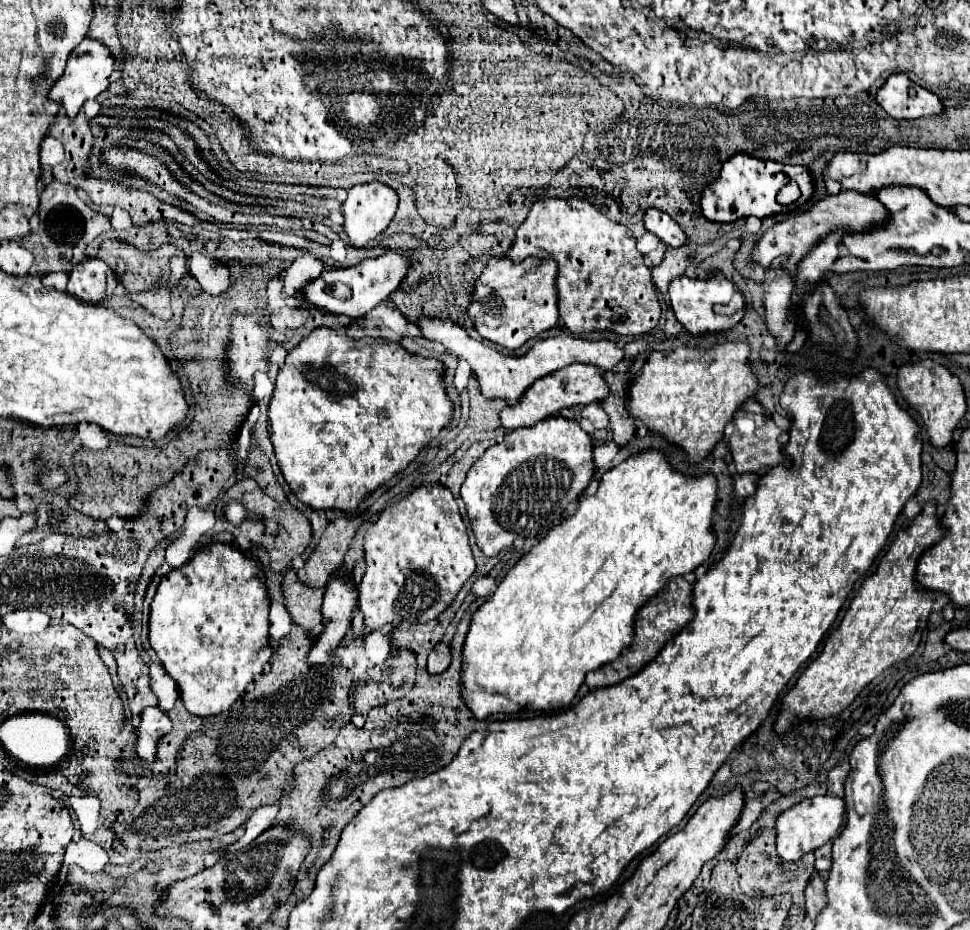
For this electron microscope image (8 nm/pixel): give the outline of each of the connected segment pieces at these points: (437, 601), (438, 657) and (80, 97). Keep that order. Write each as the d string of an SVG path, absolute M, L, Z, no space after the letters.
M426 483L402 501L386 507L364 535L366 573L358 587L364 629L382 631L386 623L408 629L442 613L474 573L466 525L444 485Z
M438 643L428 655L428 673L438 675L450 665L450 647L446 643Z
M86 37L86 39L70 53L66 71L64 71L64 75L54 83L54 87L50 89L48 97L54 99L54 101L62 101L62 105L64 105L68 117L74 117L74 115L80 111L80 107L84 105L84 101L96 99L104 89L108 89L112 71L114 71L114 55L112 55L112 51L110 51L102 41L96 41L96 39L92 39L92 37Z

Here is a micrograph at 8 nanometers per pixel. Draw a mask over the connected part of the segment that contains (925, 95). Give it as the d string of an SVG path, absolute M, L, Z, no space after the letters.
M890 75L878 89L876 101L894 119L918 119L922 115L944 113L940 97L916 85L906 75Z

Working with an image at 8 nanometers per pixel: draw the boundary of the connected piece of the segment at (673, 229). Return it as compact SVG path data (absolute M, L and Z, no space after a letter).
M648 209L646 211L644 227L650 233L654 233L658 239L668 243L670 247L682 247L688 241L686 233L680 229L680 225L668 213L658 211L658 209Z

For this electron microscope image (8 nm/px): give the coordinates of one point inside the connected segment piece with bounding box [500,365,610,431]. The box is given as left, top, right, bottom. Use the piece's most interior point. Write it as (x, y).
(577, 384)

